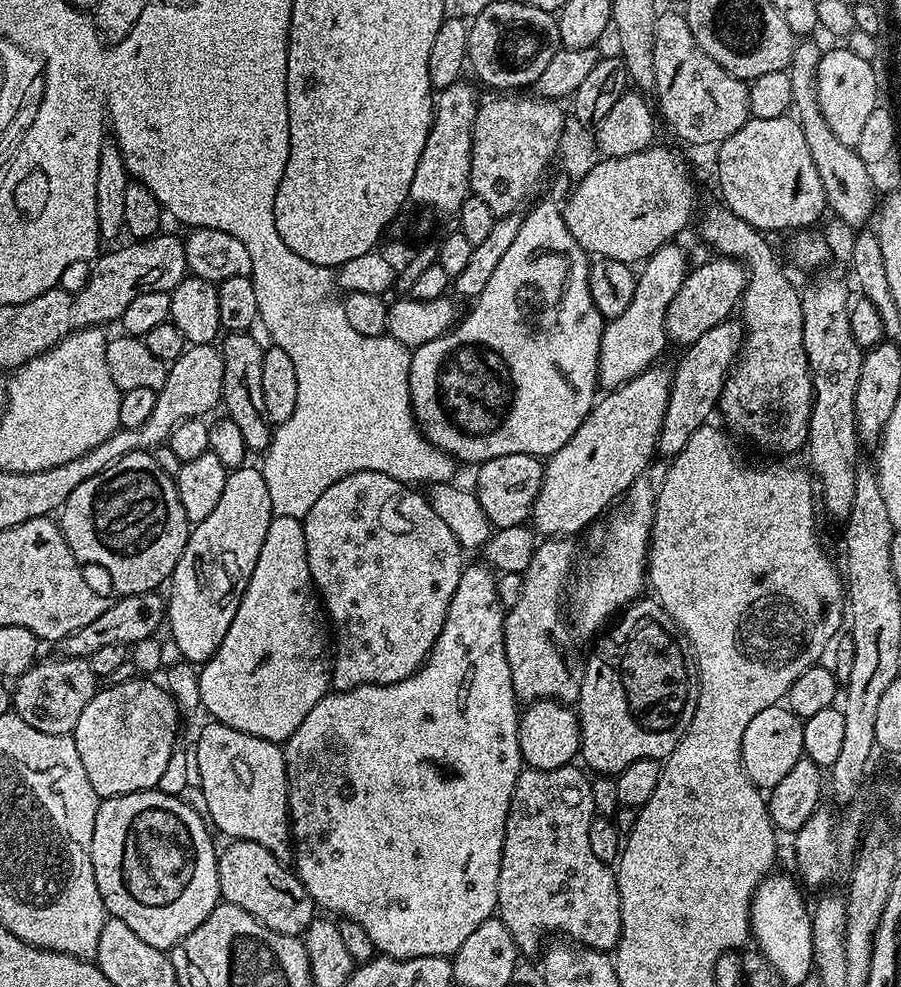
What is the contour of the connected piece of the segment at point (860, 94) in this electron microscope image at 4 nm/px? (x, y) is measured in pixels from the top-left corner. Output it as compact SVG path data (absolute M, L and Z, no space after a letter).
M848 47L832 48L821 55L816 68L818 104L827 125L846 144L855 149L865 123L878 107L876 100L876 72L873 62L858 58Z

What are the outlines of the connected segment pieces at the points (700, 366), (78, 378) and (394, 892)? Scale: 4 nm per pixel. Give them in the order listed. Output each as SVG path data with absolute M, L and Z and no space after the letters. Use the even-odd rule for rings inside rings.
M735 319L723 320L718 326L706 330L702 338L687 345L683 349L684 357L680 365L672 372L672 389L666 406L666 414L662 422L660 437L656 443L659 455L671 458L690 442L690 434L703 424L709 423L708 415L717 407L720 395L724 389L724 381L732 371L740 354L740 345L744 343L745 329Z
M83 328L61 340L43 356L36 356L15 369L8 382L8 403L3 409L5 418L12 420L11 471L38 472L62 466L93 452L120 428L118 410L122 393L110 376L110 366L106 362L108 340L102 333L100 328Z
M469 563L465 567L464 573L460 576L458 590L454 590L454 598L450 598L450 610L446 610L446 622L434 642L434 646L428 651L428 656L423 664L417 668L412 676L407 676L405 680L399 680L393 684L363 684L357 688L351 688L345 692L335 690L329 691L302 718L302 726L294 730L294 734L289 740L283 741L284 761L286 762L286 778L288 779L288 819L290 821L290 843L294 849L294 871L299 876L302 886L310 894L313 904L317 909L326 911L336 918L343 918L347 923L356 924L366 934L370 934L370 942L374 942L377 953L393 956L399 960L409 960L410 958L430 958L431 956L447 956L449 958L456 955L456 951L482 926L482 922L493 919L497 911L496 903L498 902L498 870L502 866L502 846L504 845L504 831L506 830L506 818L510 810L510 802L514 794L514 786L518 782L522 771L522 759L519 748L519 724L520 716L518 715L518 701L514 694L514 686L510 678L510 662L506 662L506 650L504 649L504 617L506 615L505 607L500 603L499 594L496 592L497 577L494 575L491 567L483 563Z

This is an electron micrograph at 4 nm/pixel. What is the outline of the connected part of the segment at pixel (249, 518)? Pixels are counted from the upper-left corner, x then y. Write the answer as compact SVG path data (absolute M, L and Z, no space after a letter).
M233 467L226 478L226 490L222 490L222 498L218 498L218 506L214 506L212 513L189 531L182 558L178 558L178 566L172 571L172 593L166 596L166 628L172 631L169 632L170 638L178 644L185 661L189 660L195 666L203 665L216 653L218 646L222 646L222 638L226 638L226 630L230 630L230 622L234 622L234 614L238 614L238 606L254 574L258 554L262 554L262 542L273 515L270 490L266 490L263 471L259 467Z

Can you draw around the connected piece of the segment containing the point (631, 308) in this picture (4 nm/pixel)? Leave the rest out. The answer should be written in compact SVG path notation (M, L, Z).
M669 242L648 257L645 272L642 277L636 278L633 300L622 314L605 323L596 371L601 389L618 388L657 363L656 355L666 345L664 323L668 307L670 302L674 302L674 294L678 294L684 277L690 271L690 263L684 257L683 250L676 246Z

